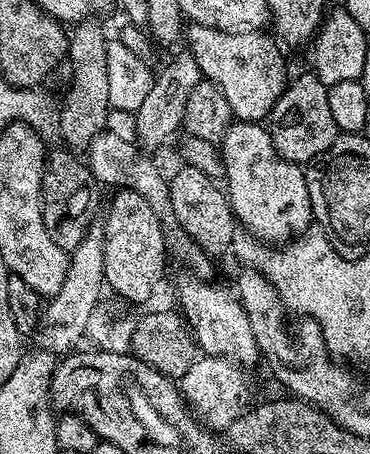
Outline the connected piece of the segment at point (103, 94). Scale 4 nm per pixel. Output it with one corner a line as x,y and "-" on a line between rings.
84,19
70,30
66,60
69,65
71,61
71,86
67,89
63,110
59,113
59,131
64,141
62,144
68,150
87,150
95,136
108,128
107,116
113,113
109,99
108,52
107,37
95,19

